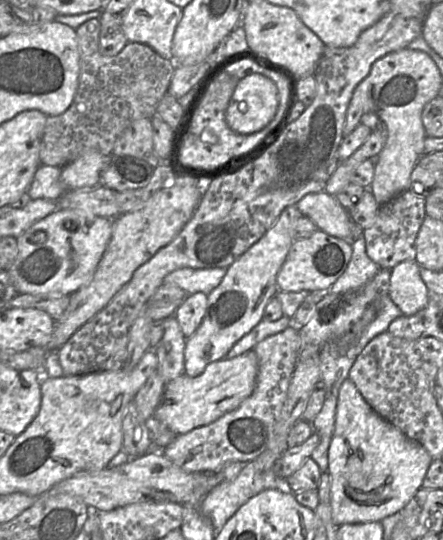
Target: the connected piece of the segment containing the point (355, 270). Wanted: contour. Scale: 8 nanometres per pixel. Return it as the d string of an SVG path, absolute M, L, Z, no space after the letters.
M364 237L352 242L352 255L344 273L330 287L331 293L346 293L360 288L370 281L380 267L374 263L366 253Z

